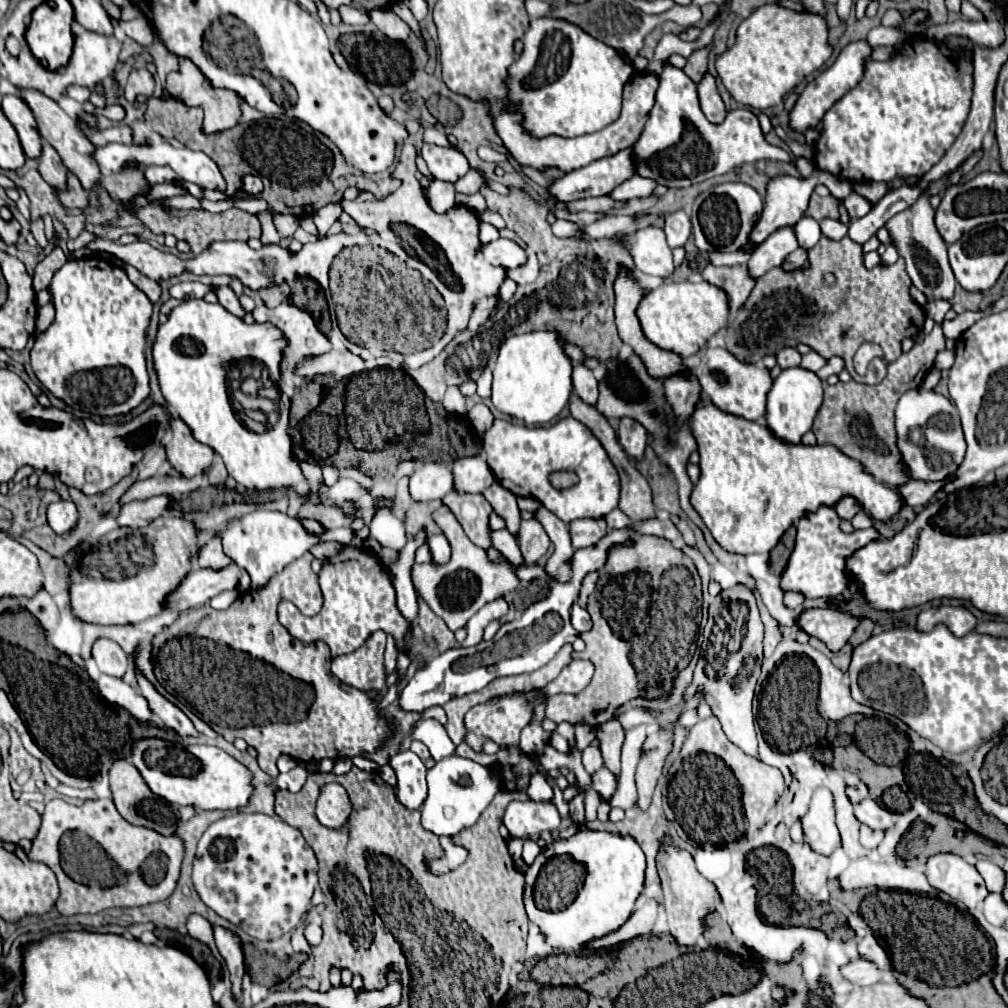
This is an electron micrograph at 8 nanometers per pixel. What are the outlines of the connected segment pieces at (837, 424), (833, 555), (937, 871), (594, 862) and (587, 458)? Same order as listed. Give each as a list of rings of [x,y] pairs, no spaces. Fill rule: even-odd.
[[[936,324],[922,342],[916,342],[910,352],[904,352],[896,362],[888,366],[888,376],[880,384],[824,386],[824,400],[812,426],[818,444],[836,446],[842,454],[860,462],[864,466],[864,472],[874,476],[878,482],[886,482],[892,488],[908,482],[906,468],[898,462],[898,448],[894,446],[894,406],[906,390],[920,386],[926,370],[934,366],[936,354],[944,350],[944,342],[946,338],[942,332],[942,324]]]
[[[820,506],[816,512],[806,512],[798,520],[794,550],[784,572],[780,574],[780,588],[784,592],[802,592],[804,598],[836,598],[848,588],[850,578],[844,574],[844,560],[854,550],[866,546],[866,542],[870,542],[872,538],[880,538],[880,534],[874,528],[844,534],[838,524],[840,518],[830,506]]]
[[[936,854],[928,858],[926,876],[936,890],[962,902],[968,910],[976,908],[988,894],[978,870],[956,854]]]
[[[580,826],[580,828],[578,828],[578,834],[574,834],[574,836],[572,836],[572,838],[568,838],[568,840],[556,840],[556,842],[552,842],[552,844],[550,844],[550,846],[548,846],[548,848],[546,848],[546,850],[544,850],[542,854],[540,854],[540,858],[542,858],[542,860],[540,860],[542,864],[540,864],[540,862],[536,862],[536,864],[532,864],[532,866],[528,868],[528,872],[526,872],[526,888],[524,888],[524,906],[525,906],[526,914],[528,914],[528,918],[530,918],[530,922],[532,922],[532,924],[536,924],[536,926],[540,928],[540,932],[544,934],[544,938],[546,938],[546,942],[548,942],[548,944],[550,944],[552,948],[558,948],[560,952],[576,952],[576,950],[578,950],[578,946],[584,946],[584,944],[588,944],[588,942],[592,942],[592,940],[596,940],[596,938],[602,938],[602,936],[606,936],[606,934],[610,934],[610,932],[614,932],[614,930],[618,930],[618,928],[620,928],[620,926],[622,926],[622,924],[624,924],[624,922],[626,922],[626,920],[630,918],[630,914],[632,914],[632,908],[634,908],[634,902],[636,902],[636,898],[638,898],[638,896],[640,896],[640,892],[642,892],[642,886],[644,886],[644,870],[646,870],[646,858],[644,858],[644,852],[640,850],[640,846],[638,846],[638,844],[636,844],[636,842],[634,842],[632,838],[622,838],[622,836],[614,836],[614,834],[608,834],[608,832],[594,832],[594,830],[588,830],[586,826]],[[552,856],[570,856],[570,858],[572,858],[574,862],[582,862],[582,864],[584,864],[584,868],[586,868],[586,874],[584,874],[584,882],[582,882],[582,888],[578,890],[578,894],[576,894],[576,898],[574,898],[574,902],[572,902],[570,906],[566,906],[566,910],[558,910],[556,912],[550,913],[547,911],[538,910],[538,908],[535,906],[534,896],[532,896],[532,888],[534,888],[534,882],[536,882],[536,876],[538,876],[538,870],[540,870],[540,868],[542,868],[542,864],[544,864],[544,862],[546,862],[548,858],[552,858]]]
[[[566,416],[552,426],[528,428],[496,420],[484,434],[484,456],[496,480],[516,496],[530,496],[542,502],[562,522],[578,518],[602,518],[620,502],[620,478],[598,438],[578,420]],[[556,470],[578,474],[578,484],[556,490],[548,476]]]

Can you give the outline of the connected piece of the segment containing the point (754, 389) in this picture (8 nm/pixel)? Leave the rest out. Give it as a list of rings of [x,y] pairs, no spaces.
[[[708,346],[706,350],[702,350],[694,372],[698,374],[702,390],[710,396],[712,404],[724,412],[754,420],[760,414],[760,406],[766,406],[766,394],[772,386],[770,372],[766,368],[738,362],[726,348]]]

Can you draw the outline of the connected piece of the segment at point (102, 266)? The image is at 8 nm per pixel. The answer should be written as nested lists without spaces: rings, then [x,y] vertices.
[[[104,258],[68,260],[52,278],[50,286],[40,290],[38,296],[50,296],[56,318],[50,328],[36,338],[32,348],[32,370],[40,384],[56,398],[70,406],[82,406],[94,416],[118,416],[138,408],[150,392],[144,342],[146,328],[152,316],[152,302],[142,294],[126,276],[126,272]]]

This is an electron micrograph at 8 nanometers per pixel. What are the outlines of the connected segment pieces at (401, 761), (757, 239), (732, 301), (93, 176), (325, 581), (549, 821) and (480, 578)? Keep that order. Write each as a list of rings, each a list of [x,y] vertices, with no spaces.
[[[410,750],[398,752],[388,758],[388,764],[398,776],[398,800],[408,810],[418,810],[426,798],[426,766]]]
[[[821,170],[814,171],[808,178],[802,178],[802,176],[774,176],[774,178],[770,178],[768,186],[766,186],[766,196],[764,196],[764,212],[750,234],[750,242],[746,244],[746,250],[750,250],[752,244],[762,244],[774,230],[778,230],[784,224],[794,226],[804,216],[810,196],[812,196],[814,188],[820,184],[825,185],[831,194],[840,200],[844,200],[853,191],[851,183]]]
[[[708,264],[708,268],[702,272],[702,276],[708,284],[714,284],[726,292],[730,314],[734,314],[742,306],[742,302],[746,302],[750,290],[754,288],[754,280],[746,278],[744,266],[718,268],[718,266]]]
[[[20,88],[20,98],[28,104],[28,108],[32,110],[34,118],[36,118],[36,124],[38,124],[38,132],[40,136],[50,142],[56,152],[60,154],[62,158],[62,164],[68,168],[68,170],[74,170],[74,174],[78,174],[82,186],[86,186],[88,190],[96,186],[98,178],[100,178],[100,170],[98,170],[98,164],[94,162],[94,158],[90,158],[90,150],[94,150],[92,142],[82,134],[82,130],[78,130],[78,124],[74,118],[70,118],[52,98],[46,98],[42,92],[38,90],[30,90],[30,88]]]
[[[344,546],[336,556],[330,556],[322,564],[322,570],[318,572],[318,584],[324,596],[324,604],[316,616],[304,616],[294,604],[288,602],[278,604],[278,620],[296,640],[304,644],[322,640],[330,648],[332,656],[342,656],[364,645],[372,632],[384,630],[396,640],[396,648],[406,652],[412,658],[412,664],[418,664],[416,668],[424,668],[430,652],[434,650],[430,650],[428,644],[420,640],[420,636],[410,628],[410,622],[400,614],[392,576],[374,552],[366,548]]]
[[[514,800],[504,812],[504,824],[512,838],[538,840],[540,832],[556,830],[560,826],[560,814],[554,802]]]
[[[446,506],[436,510],[434,518],[438,518],[438,520],[442,518],[442,530],[448,536],[448,542],[452,548],[452,558],[446,564],[434,564],[434,562],[414,564],[412,566],[412,584],[414,584],[416,594],[454,632],[458,628],[464,628],[466,622],[474,616],[474,612],[478,612],[484,604],[514,594],[520,580],[516,576],[516,564],[512,564],[508,560],[500,562],[500,564],[490,562],[488,552],[468,540],[462,526],[458,524],[454,514]]]

